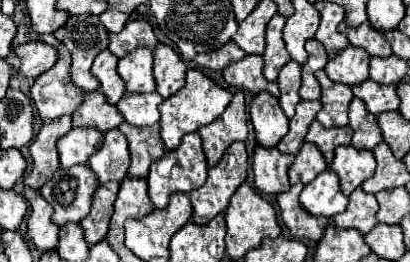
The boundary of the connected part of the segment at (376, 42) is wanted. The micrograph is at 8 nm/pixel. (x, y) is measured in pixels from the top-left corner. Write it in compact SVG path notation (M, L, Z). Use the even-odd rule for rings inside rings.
M347 22L339 24L339 30L349 38L349 42L357 48L367 50L371 56L391 56L391 46L387 44L385 36L381 30L373 28L371 22L363 22L359 28L347 26Z

